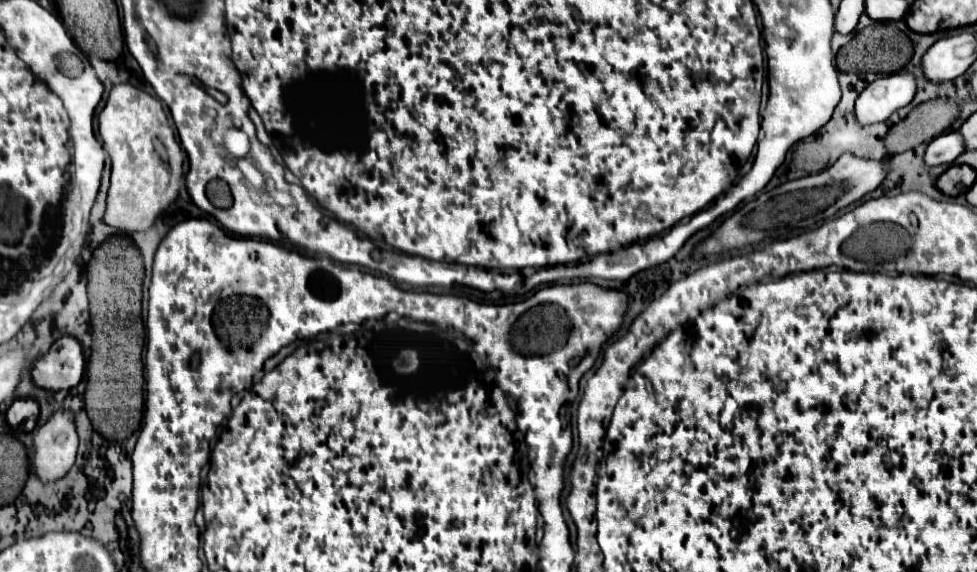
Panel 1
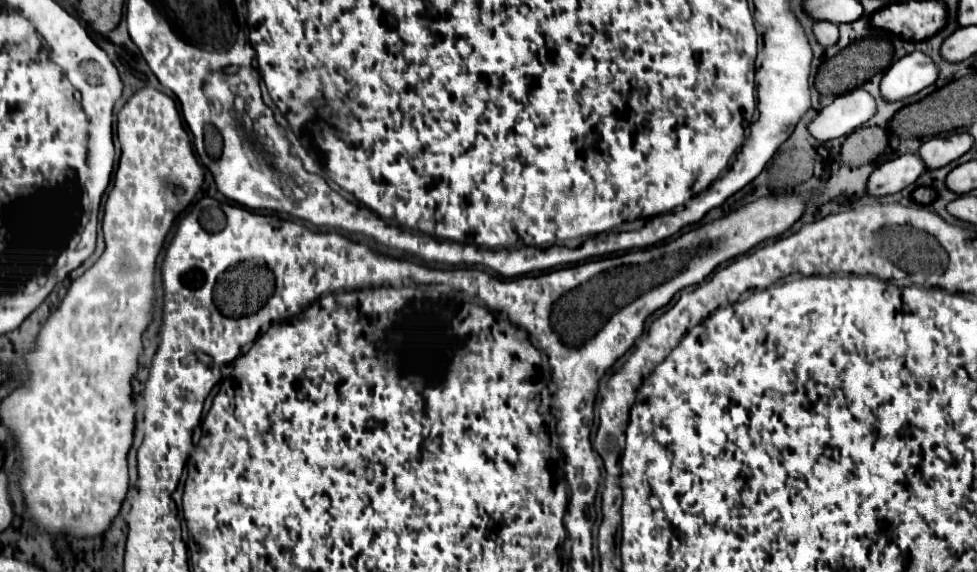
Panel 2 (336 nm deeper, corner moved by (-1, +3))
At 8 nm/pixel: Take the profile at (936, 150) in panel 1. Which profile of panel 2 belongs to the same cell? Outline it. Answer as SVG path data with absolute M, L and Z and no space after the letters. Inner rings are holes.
M910 153L910 155L902 155L898 159L886 161L868 177L866 193L876 199L894 195L894 193L906 189L908 185L912 185L924 171L926 171L926 167L924 167L922 159L918 157L918 153Z

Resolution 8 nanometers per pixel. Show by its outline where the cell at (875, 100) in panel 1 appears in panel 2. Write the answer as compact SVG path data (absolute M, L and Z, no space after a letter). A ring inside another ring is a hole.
M854 89L836 97L828 107L822 107L808 123L808 133L818 141L846 137L864 125L874 113L876 105L872 95L862 89Z

